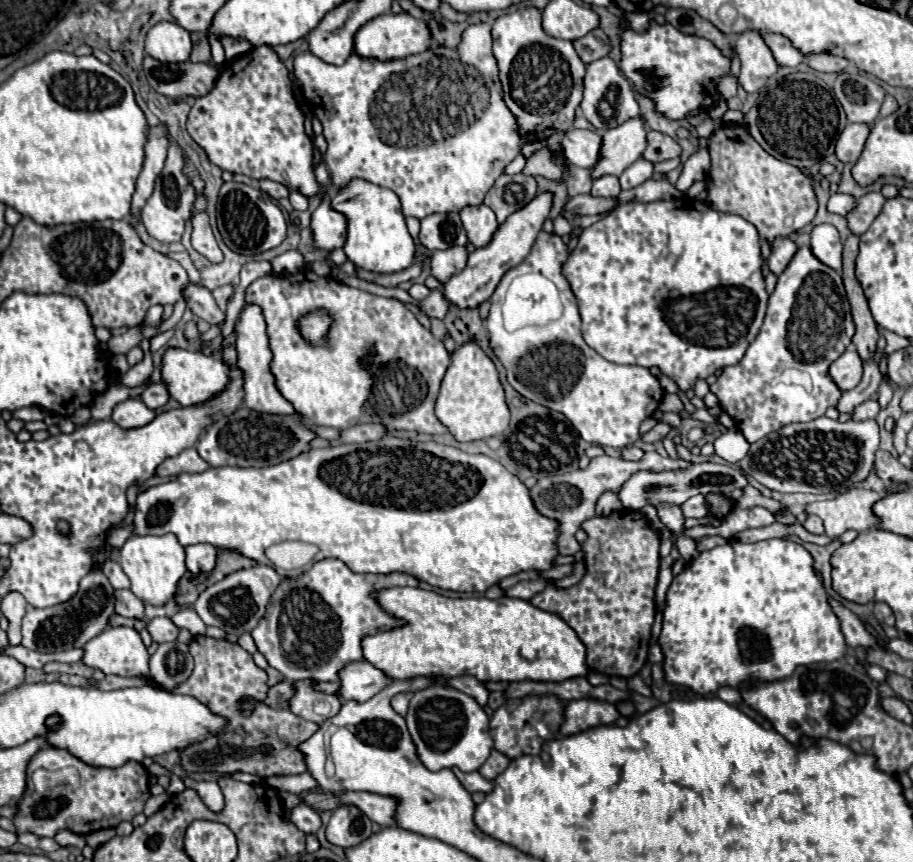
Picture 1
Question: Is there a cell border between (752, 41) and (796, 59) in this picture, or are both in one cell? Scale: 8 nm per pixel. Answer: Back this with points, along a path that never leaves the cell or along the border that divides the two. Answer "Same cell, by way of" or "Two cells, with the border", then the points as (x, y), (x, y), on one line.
Two cells, with the border (763, 32), (764, 41), (768, 45), (769, 50), (772, 50), (781, 68)

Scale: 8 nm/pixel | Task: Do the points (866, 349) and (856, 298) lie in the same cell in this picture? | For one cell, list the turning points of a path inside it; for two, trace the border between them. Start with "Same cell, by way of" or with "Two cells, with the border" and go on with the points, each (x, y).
Same cell, by way of (864, 348)

